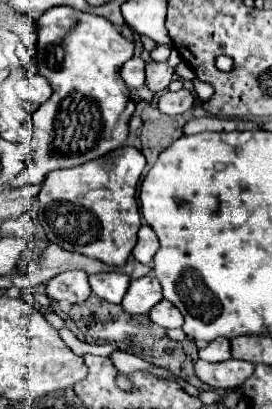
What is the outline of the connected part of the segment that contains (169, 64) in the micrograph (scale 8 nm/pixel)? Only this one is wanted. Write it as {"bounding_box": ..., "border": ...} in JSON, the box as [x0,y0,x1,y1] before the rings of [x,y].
{"bounding_box":[146,49,180,93],"border":[[[172,49],[172,55],[166,63],[148,63],[146,65],[146,87],[152,93],[160,93],[168,87],[172,75],[174,75],[174,67],[180,63],[180,55],[176,53],[176,49]]]}

